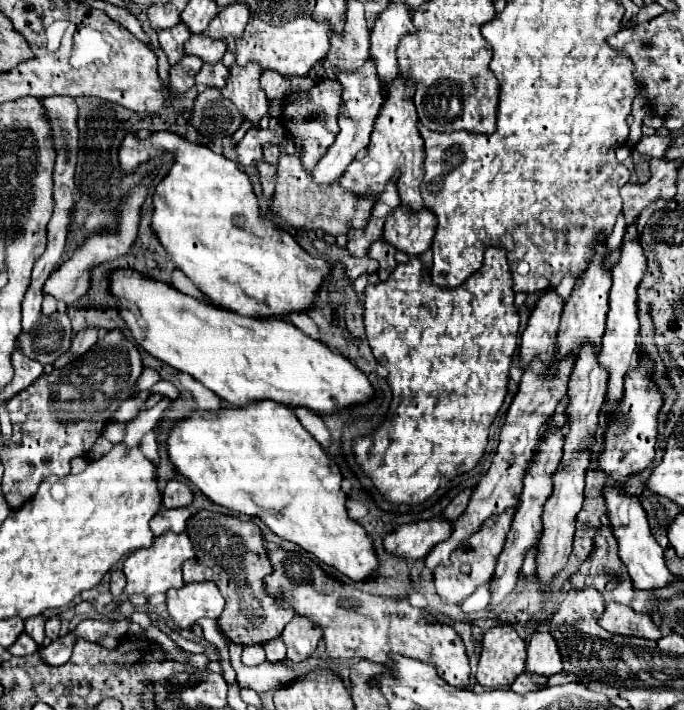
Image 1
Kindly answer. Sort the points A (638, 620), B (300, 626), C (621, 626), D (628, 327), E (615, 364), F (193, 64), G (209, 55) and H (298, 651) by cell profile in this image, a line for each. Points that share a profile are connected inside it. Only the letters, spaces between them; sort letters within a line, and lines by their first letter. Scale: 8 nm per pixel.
A C
B H
D E
F
G

